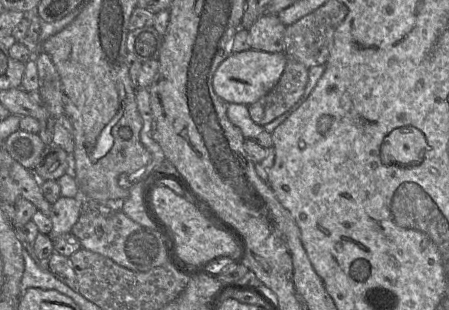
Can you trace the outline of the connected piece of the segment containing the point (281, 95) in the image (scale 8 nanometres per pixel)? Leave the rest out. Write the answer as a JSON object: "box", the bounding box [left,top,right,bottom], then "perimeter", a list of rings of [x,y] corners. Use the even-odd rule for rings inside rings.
{"box":[248,58,308,126],"perimeter":[[[287,58],[285,69],[277,84],[258,101],[248,106],[251,119],[265,126],[289,111],[303,96],[308,81],[308,68]]]}

